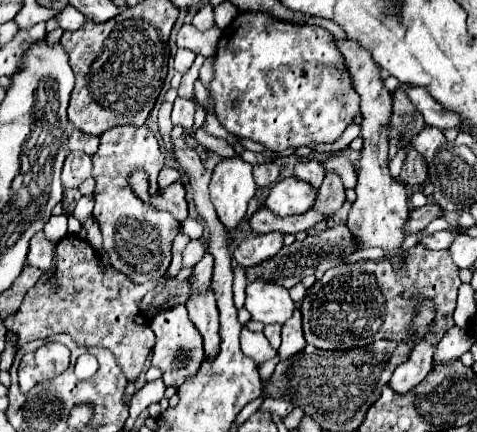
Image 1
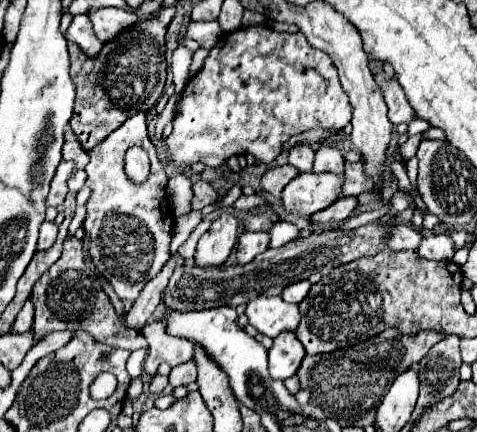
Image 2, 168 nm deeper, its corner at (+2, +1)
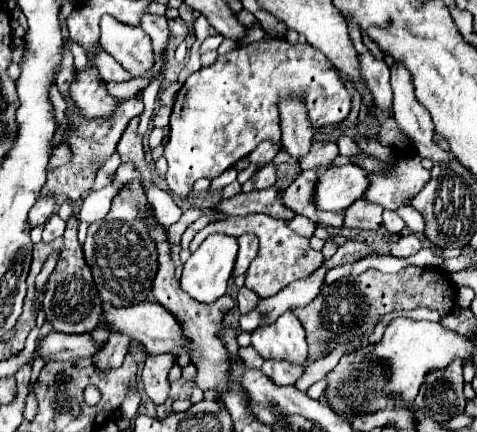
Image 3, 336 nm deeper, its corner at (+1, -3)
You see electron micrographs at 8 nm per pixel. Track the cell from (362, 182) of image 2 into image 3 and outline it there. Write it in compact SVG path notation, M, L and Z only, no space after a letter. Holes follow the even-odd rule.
M419 156L401 158L393 174L371 174L371 186L365 192L369 202L377 202L387 210L409 206L419 190L429 182L429 170L421 166Z

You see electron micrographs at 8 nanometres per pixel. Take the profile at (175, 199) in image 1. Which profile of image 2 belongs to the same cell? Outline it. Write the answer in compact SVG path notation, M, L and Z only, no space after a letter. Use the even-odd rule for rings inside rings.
M196 180L192 190L194 190L194 196L192 196L192 202L190 202L192 210L202 210L204 206L212 204L218 198L216 190L208 182L204 182L204 180Z

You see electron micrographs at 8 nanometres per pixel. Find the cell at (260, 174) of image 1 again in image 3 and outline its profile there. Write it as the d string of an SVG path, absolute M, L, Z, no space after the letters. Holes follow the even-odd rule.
M303 170L297 180L283 192L283 204L291 208L295 214L307 216L315 224L327 226L343 226L345 212L321 212L313 204L313 194L317 186L317 170Z

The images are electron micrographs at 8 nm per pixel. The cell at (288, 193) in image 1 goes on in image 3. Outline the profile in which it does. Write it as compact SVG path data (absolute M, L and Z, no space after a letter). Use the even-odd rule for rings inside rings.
M357 164L331 166L319 174L315 202L321 210L341 212L363 198L369 188L369 172Z

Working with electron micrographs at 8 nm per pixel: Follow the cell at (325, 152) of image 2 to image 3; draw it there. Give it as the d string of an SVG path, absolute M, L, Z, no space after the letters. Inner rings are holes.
M315 140L309 148L309 154L299 160L299 166L303 170L309 170L309 168L321 170L321 168L331 166L331 162L337 154L339 154L339 150L337 150L335 140Z

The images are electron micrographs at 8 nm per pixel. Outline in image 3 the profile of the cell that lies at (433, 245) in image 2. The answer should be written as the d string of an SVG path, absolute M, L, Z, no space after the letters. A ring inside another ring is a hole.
M407 234L407 236L401 236L397 242L395 242L395 240L389 242L387 252L389 252L391 256L397 256L397 258L407 258L407 256L417 254L419 248L421 248L419 240L417 240L413 234Z

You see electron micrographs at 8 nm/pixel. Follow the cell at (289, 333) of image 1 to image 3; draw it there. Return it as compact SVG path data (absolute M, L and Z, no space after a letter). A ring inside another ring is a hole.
M265 362L261 372L277 386L295 384L303 376L303 366L293 366L291 362Z

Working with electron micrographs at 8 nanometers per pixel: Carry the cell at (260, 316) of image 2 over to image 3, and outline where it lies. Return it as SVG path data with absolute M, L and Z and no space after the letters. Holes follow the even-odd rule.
M293 312L281 314L273 326L259 326L253 332L251 346L265 360L287 360L291 364L307 360L305 330Z

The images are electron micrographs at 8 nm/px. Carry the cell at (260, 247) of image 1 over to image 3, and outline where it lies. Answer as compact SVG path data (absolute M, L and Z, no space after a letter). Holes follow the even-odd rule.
M255 234L239 236L239 238L237 238L237 244L239 244L239 254L237 254L237 260L235 260L233 276L245 274L245 270L247 270L249 264L251 264L251 260L257 256L257 236L255 236Z

